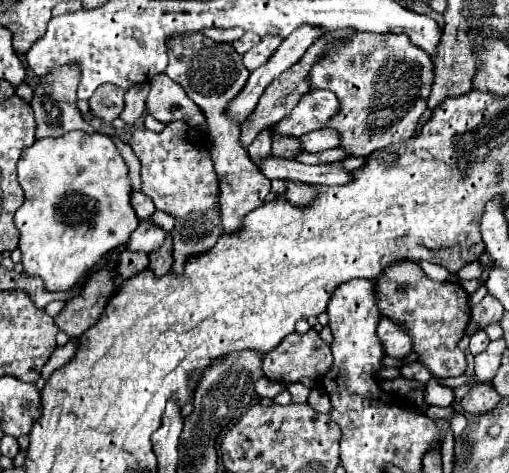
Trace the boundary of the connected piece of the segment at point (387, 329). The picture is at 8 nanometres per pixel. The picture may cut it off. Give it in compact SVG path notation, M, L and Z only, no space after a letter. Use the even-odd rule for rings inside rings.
M383 317L377 327L379 339L385 345L385 351L389 357L405 357L413 349L413 339L409 333L401 329L401 325L389 317Z

